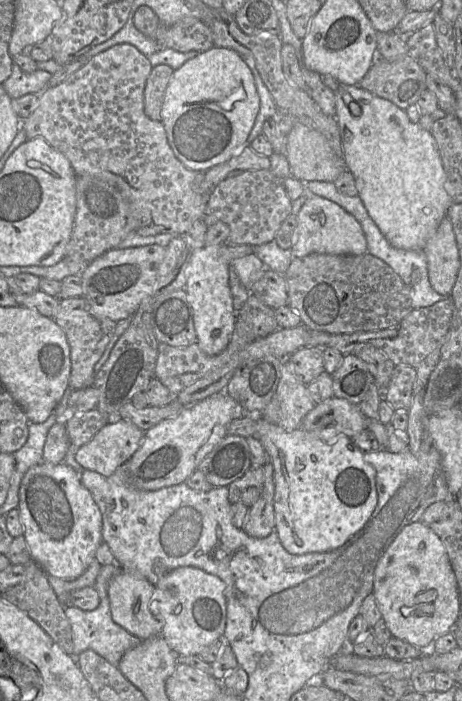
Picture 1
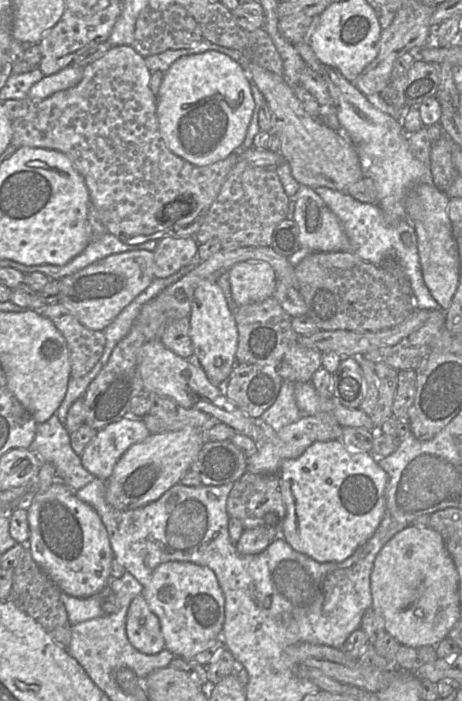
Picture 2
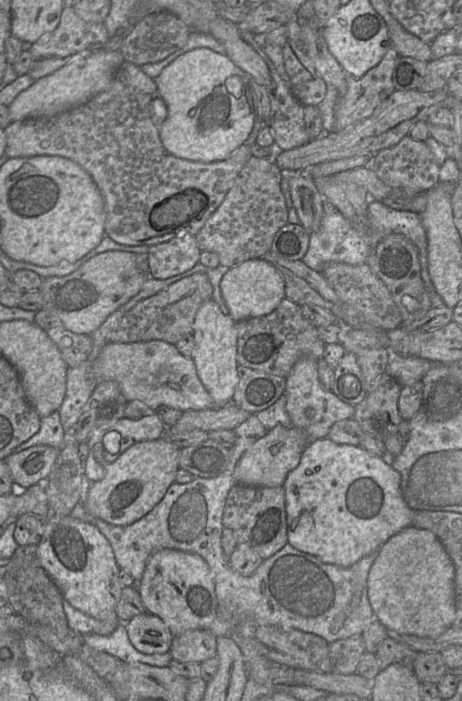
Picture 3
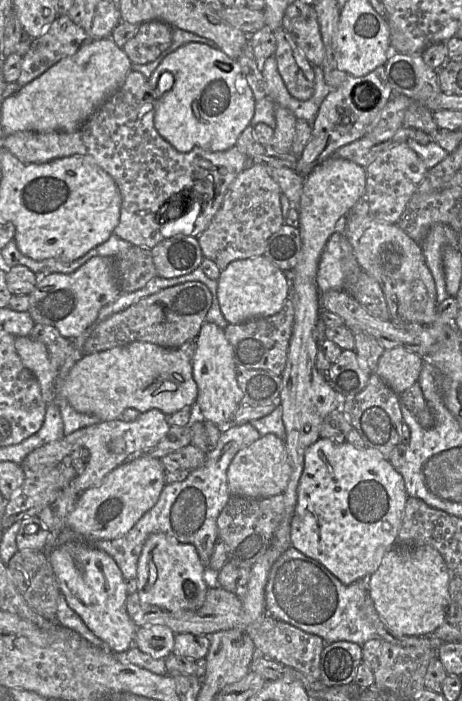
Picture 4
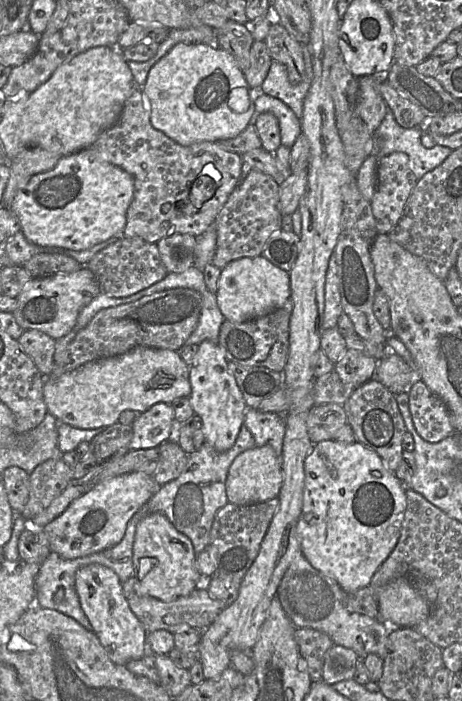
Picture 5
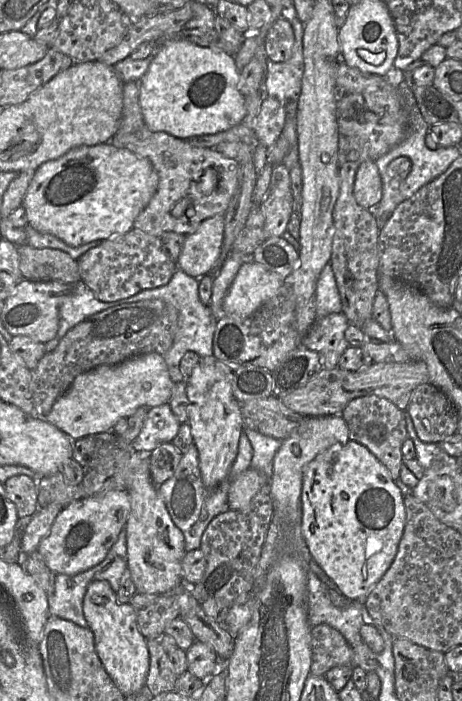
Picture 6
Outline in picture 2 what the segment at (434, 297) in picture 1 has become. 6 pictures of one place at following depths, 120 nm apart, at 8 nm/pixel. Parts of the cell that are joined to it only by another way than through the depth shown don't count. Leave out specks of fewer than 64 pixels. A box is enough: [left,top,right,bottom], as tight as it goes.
[314,187,440,311]

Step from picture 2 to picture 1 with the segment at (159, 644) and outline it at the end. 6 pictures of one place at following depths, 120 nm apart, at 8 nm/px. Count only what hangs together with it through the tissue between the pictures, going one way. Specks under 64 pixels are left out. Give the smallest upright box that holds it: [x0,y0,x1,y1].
[109,570,162,640]

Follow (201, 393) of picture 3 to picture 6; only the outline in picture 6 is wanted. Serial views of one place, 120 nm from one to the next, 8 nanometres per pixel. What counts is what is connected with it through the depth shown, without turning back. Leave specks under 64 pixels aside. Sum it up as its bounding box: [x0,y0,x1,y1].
[46,353,174,441]

